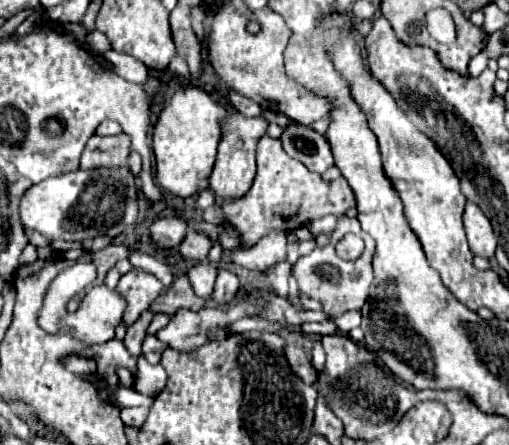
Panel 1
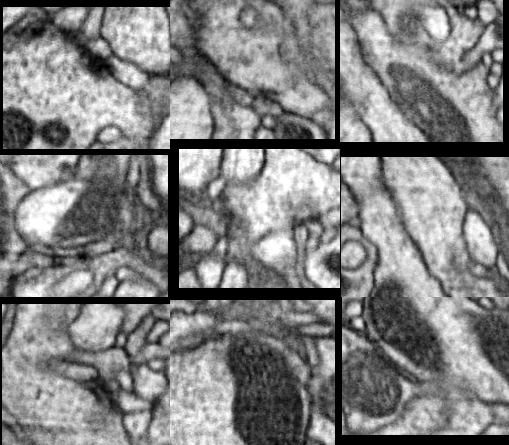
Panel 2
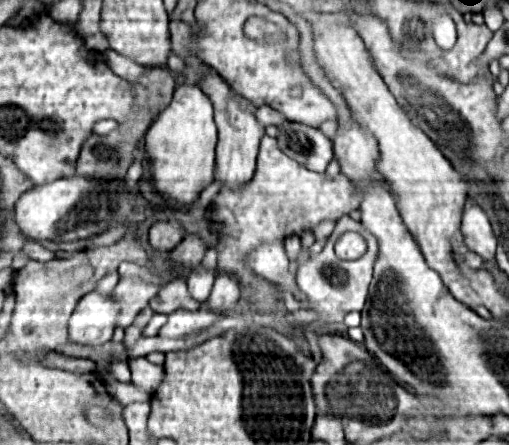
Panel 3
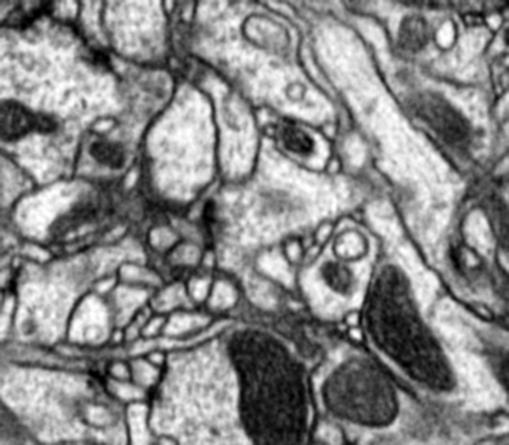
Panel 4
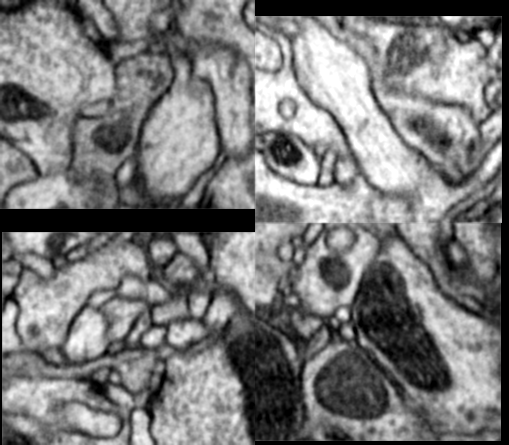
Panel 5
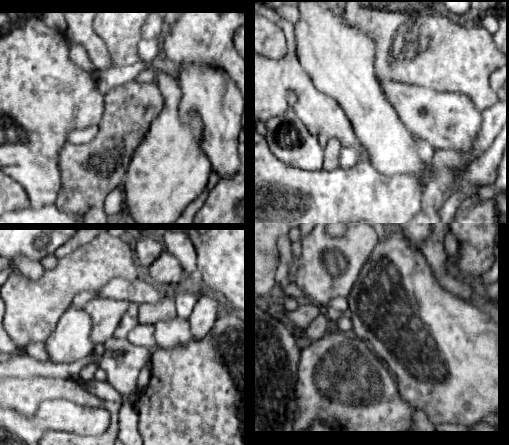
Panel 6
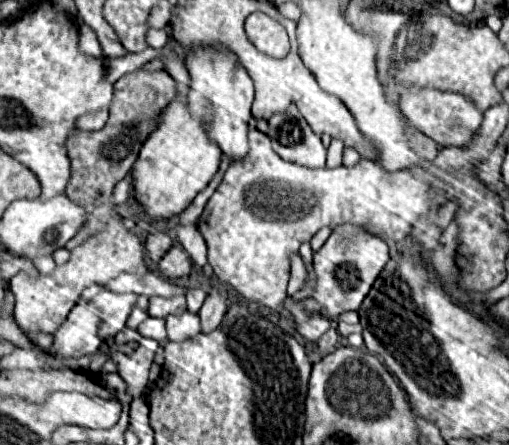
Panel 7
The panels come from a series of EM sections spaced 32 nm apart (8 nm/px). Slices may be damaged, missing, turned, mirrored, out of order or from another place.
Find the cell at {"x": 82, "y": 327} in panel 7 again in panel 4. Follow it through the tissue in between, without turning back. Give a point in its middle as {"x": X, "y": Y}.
{"x": 91, "y": 325}

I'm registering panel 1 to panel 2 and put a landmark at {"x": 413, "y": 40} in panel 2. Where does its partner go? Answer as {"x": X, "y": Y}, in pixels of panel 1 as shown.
{"x": 420, "y": 47}

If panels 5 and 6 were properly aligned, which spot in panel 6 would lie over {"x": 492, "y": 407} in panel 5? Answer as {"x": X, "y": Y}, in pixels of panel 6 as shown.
{"x": 489, "y": 397}

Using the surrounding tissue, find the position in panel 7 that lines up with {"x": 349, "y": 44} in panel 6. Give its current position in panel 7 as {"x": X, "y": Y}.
{"x": 352, "y": 43}

